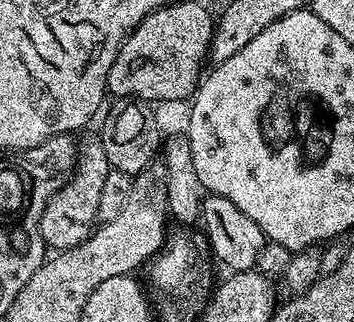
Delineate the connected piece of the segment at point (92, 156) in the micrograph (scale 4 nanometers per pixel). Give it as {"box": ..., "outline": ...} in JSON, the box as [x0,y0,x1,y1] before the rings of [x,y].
{"box":[39,138,111,252],"outline":[[[100,138],[81,139],[77,166],[73,174],[63,186],[45,202],[39,222],[41,222],[40,238],[45,240],[46,248],[54,252],[66,251],[83,241],[87,241],[98,226],[99,201],[103,197],[103,185],[107,181],[107,173],[111,170],[107,161],[107,153],[103,153]]]}

